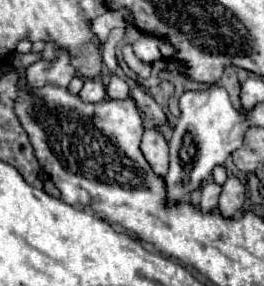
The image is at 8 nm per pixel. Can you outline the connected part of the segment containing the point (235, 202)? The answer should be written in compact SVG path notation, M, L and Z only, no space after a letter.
M230 175L222 187L222 193L220 193L220 203L218 203L218 209L224 217L232 217L236 211L242 209L246 201L246 187L242 185L242 181L234 175Z

